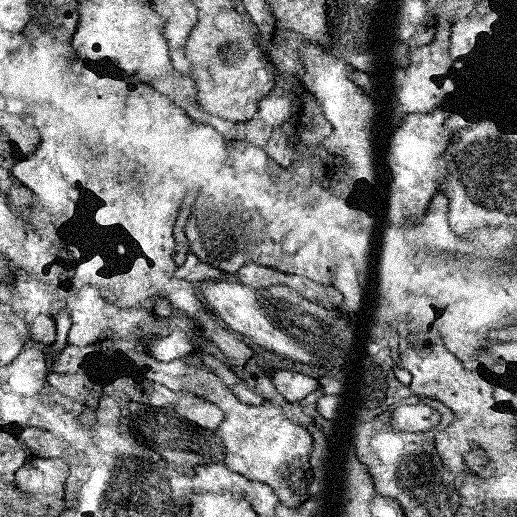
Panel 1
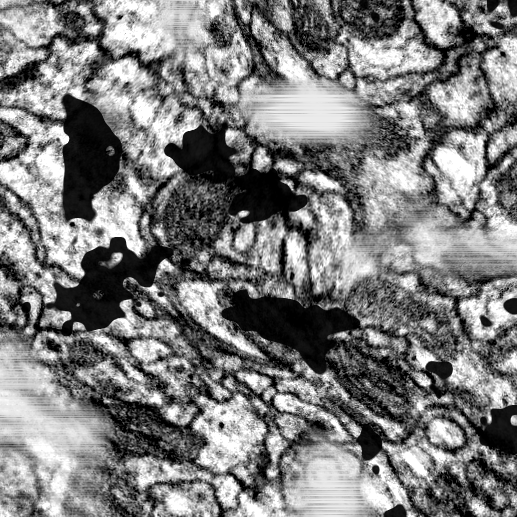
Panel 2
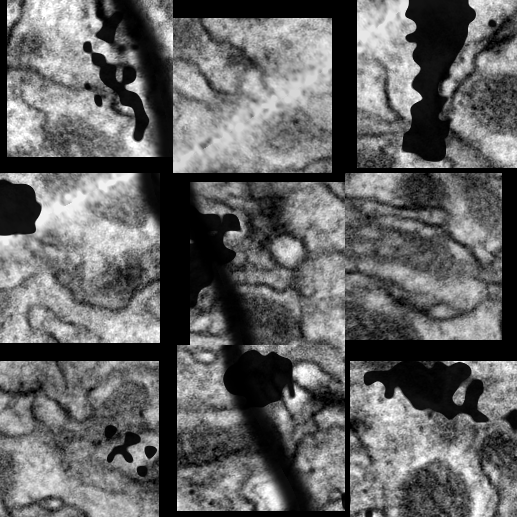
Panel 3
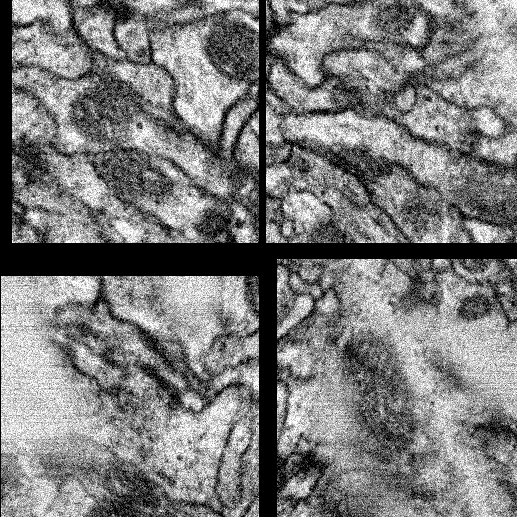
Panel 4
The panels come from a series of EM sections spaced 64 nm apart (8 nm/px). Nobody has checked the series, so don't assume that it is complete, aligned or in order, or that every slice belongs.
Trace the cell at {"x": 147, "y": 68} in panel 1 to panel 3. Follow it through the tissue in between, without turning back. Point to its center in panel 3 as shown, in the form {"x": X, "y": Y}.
{"x": 71, "y": 51}

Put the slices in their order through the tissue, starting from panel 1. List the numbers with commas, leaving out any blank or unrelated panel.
1, 2, 3, 4

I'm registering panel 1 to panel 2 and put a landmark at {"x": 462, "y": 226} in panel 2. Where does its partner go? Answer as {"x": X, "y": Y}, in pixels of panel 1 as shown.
{"x": 423, "y": 211}

